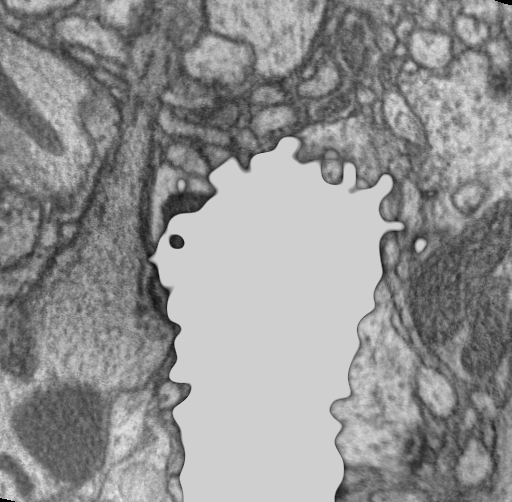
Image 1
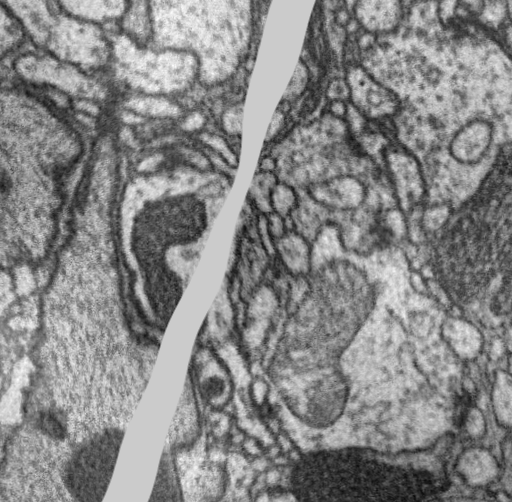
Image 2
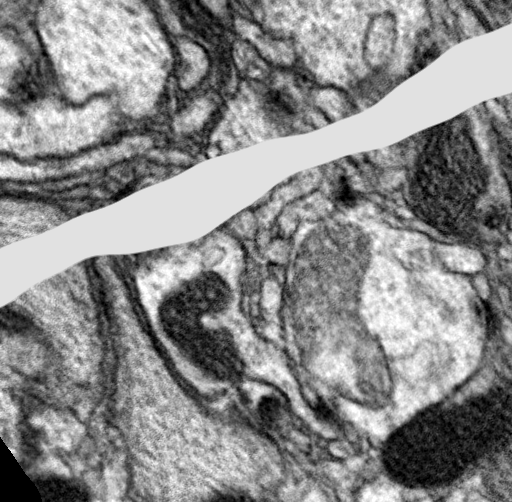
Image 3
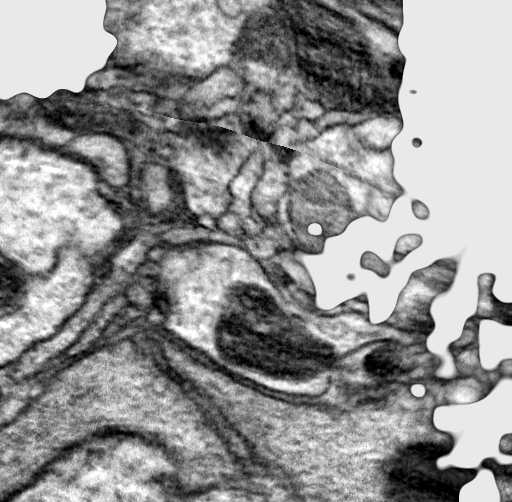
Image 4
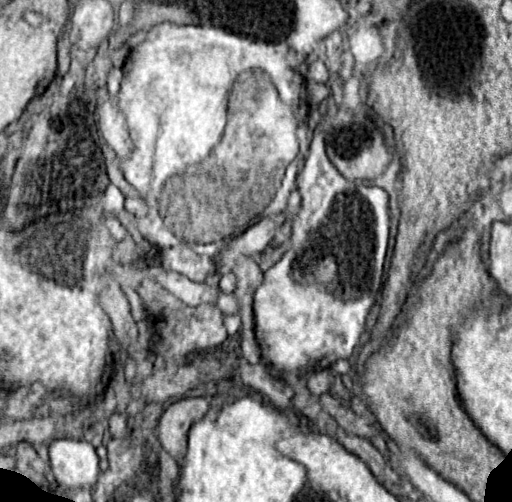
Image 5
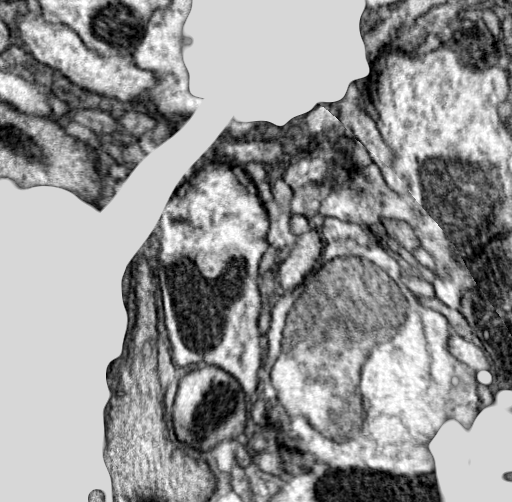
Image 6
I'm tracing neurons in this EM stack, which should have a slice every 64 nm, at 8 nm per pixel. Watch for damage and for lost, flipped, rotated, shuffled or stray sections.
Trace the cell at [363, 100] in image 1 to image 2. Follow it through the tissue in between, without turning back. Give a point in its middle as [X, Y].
[338, 91]

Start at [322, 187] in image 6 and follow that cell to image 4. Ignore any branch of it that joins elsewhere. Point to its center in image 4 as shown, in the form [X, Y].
[231, 224]

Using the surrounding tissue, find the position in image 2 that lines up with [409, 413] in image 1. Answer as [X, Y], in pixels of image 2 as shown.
[447, 369]

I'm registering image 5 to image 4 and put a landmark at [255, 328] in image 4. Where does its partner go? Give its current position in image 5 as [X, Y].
[332, 269]

